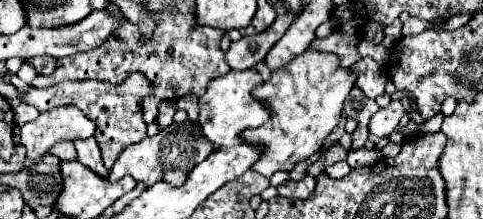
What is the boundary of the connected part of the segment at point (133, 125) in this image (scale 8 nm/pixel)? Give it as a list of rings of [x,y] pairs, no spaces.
[[[135,72],[131,74],[123,84],[119,86],[113,86],[109,82],[101,82],[101,80],[75,80],[75,82],[61,82],[59,86],[49,86],[49,88],[31,88],[25,96],[23,96],[23,102],[27,104],[33,104],[39,112],[47,112],[51,108],[57,108],[57,106],[77,106],[89,120],[93,120],[97,124],[97,132],[95,132],[95,140],[101,148],[101,154],[103,154],[103,162],[105,166],[113,166],[113,162],[119,158],[119,154],[143,140],[147,134],[145,134],[145,128],[147,124],[143,122],[143,116],[141,116],[141,108],[139,108],[139,102],[143,96],[147,96],[151,92],[151,84],[149,80],[145,80],[143,74]]]

